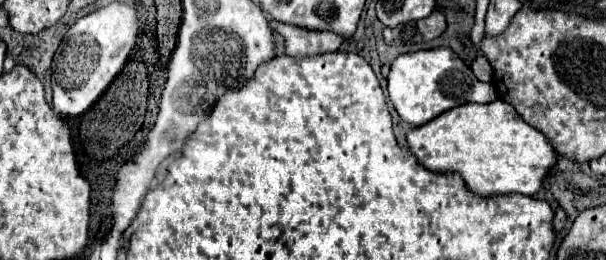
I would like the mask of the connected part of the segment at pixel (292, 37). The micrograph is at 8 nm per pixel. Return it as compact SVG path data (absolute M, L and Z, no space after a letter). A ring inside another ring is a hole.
M274 24L274 30L284 36L288 56L322 56L342 46L342 38L334 32L312 32L288 24Z

